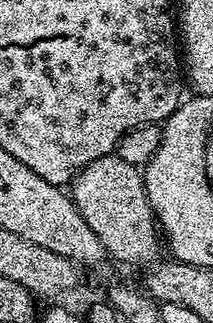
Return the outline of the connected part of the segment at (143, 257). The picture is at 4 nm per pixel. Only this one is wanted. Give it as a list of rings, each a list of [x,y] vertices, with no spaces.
[[[114,152],[86,164],[79,174],[72,179],[70,183],[70,195],[74,205],[77,206],[78,212],[86,220],[90,228],[94,230],[94,235],[104,246],[104,253],[109,259],[111,257],[116,262],[125,262],[128,266],[147,267],[155,263],[161,257],[160,246],[162,250],[162,235],[158,229],[156,215],[150,208],[150,200],[146,196],[144,187],[144,176],[139,166],[126,164]]]

